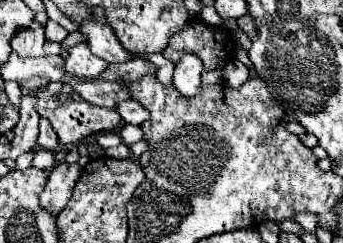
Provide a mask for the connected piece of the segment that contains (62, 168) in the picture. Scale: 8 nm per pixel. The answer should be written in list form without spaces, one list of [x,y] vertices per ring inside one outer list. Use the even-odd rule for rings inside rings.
[[[59,163],[51,169],[47,185],[43,189],[43,193],[39,195],[41,199],[41,207],[45,211],[49,211],[51,215],[59,215],[61,209],[67,205],[67,201],[71,199],[71,191],[75,181],[81,175],[81,165],[79,163]]]

